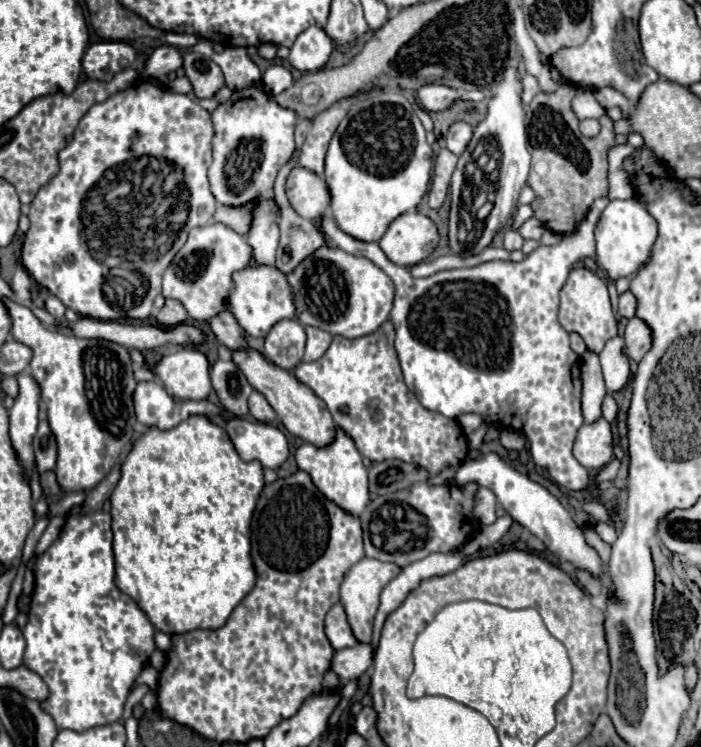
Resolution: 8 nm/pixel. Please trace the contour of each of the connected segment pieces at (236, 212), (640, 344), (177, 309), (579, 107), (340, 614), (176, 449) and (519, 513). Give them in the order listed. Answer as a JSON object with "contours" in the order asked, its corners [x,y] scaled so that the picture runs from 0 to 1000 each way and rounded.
{"contours":[[[[314,277],[305,285],[305,296],[320,299],[322,304],[331,304],[334,309],[342,309],[345,315],[354,309],[354,277]]],[[[902,424],[893,435],[893,443],[890,443],[890,459],[893,459],[893,475],[904,486],[913,486],[913,481],[924,473],[924,467],[930,462],[924,435],[916,427]]],[[[237,400],[237,408],[228,414],[223,427],[225,427],[225,432],[231,438],[248,438],[251,432],[262,432],[268,427],[268,422],[265,422],[265,416],[262,416],[257,403]]],[[[842,119],[830,122],[830,124],[822,124],[822,130],[816,135],[816,146],[822,149],[825,159],[839,159],[839,157],[856,159],[859,154],[864,154],[864,146],[850,135],[850,130],[845,127]]],[[[479,807],[468,823],[465,823],[465,850],[474,861],[476,869],[491,869],[491,866],[505,866],[511,858],[502,847],[502,839],[496,834],[494,818],[488,807]]],[[[274,556],[254,572],[243,577],[228,577],[223,572],[211,574],[200,588],[191,590],[188,604],[180,609],[174,617],[174,639],[168,649],[160,657],[160,711],[163,711],[163,748],[165,748],[165,783],[174,794],[188,799],[197,813],[208,821],[214,834],[237,847],[237,850],[251,850],[251,847],[268,847],[277,842],[314,842],[325,831],[328,821],[334,813],[359,791],[365,780],[365,762],[362,751],[357,746],[357,697],[371,665],[371,657],[377,655],[377,628],[365,617],[345,617],[337,601],[331,598],[325,582],[320,582],[317,572],[300,566],[291,556]]],[[[696,606],[688,612],[688,617],[662,617],[656,628],[650,631],[648,641],[653,647],[682,647],[693,655],[699,655],[710,673],[719,679],[719,684],[745,705],[750,705],[759,716],[773,722],[779,732],[796,746],[800,762],[817,770],[822,762],[836,762],[847,770],[862,770],[862,756],[856,754],[853,740],[833,727],[830,708],[819,700],[816,689],[802,679],[802,673],[770,647],[759,644],[753,636],[736,631],[728,620],[722,620],[710,606]]]]}

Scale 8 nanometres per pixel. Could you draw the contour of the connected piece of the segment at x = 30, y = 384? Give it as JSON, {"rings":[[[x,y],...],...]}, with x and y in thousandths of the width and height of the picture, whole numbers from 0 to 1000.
{"rings":[[[40,499],[26,502],[26,531],[14,548],[14,588],[26,606],[26,614],[37,625],[37,639],[49,620],[46,588],[54,572],[54,539],[57,539],[57,515]]]}

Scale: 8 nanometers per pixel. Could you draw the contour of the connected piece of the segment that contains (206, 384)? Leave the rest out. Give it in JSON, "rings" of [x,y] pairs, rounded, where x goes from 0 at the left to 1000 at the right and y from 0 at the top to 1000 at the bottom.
{"rings":[[[251,467],[231,478],[223,491],[237,526],[251,534],[297,534],[302,521],[297,481],[282,467]]]}

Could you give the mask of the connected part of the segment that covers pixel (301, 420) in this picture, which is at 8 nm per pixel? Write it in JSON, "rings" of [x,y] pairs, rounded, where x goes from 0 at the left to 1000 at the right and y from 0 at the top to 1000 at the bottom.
{"rings":[[[357,467],[357,470],[334,470],[331,481],[348,497],[357,515],[382,534],[382,539],[397,553],[405,572],[419,585],[428,585],[431,590],[437,590],[437,593],[442,593],[448,598],[468,598],[468,596],[476,593],[479,569],[474,564],[471,550],[465,548],[465,539],[459,534],[454,534],[437,515],[431,515],[419,505],[417,497],[405,497],[405,494],[382,486],[382,481],[377,475],[371,475],[368,470],[362,470],[362,467]]]}

